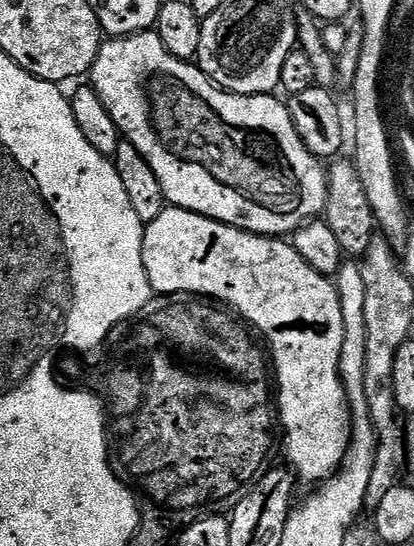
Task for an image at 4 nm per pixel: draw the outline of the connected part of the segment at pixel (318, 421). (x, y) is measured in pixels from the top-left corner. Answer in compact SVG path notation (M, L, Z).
M167 205L155 217L155 221L145 224L145 236L143 237L143 269L147 273L147 281L154 289L154 292L161 297L208 297L210 300L222 299L225 303L230 303L234 307L232 310L250 328L258 327L265 334L267 342L273 346L271 351L271 367L275 372L275 383L281 388L275 391L275 407L279 412L279 423L285 426L285 455L289 458L291 466L297 470L296 478L302 479L305 483L320 484L329 478L340 468L341 462L345 459L345 450L349 447L349 437L351 434L351 412L347 406L345 397L345 387L341 384L341 370L339 367L339 353L343 349L343 309L339 305L339 293L337 284L330 276L320 275L299 253L293 248L292 242L281 237L270 237L268 235L256 235L250 231L244 231L238 227L229 227L226 223L220 223L214 219L203 217L199 213L191 213L182 207Z

